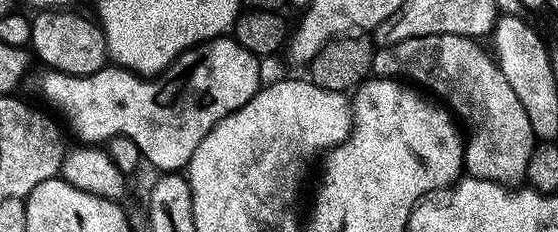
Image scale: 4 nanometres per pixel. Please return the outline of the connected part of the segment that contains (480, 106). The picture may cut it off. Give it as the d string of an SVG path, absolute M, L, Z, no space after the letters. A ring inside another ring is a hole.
M432 35L431 37L411 37L407 41L399 41L390 47L377 47L373 52L372 74L383 79L408 81L426 92L434 91L434 93L429 93L436 96L460 120L463 127L463 122L465 122L464 130L467 134L463 139L464 170L475 179L517 185L525 179L527 161L531 161L531 153L535 146L531 121L527 121L527 113L519 97L515 97L515 89L507 85L507 77L503 77L496 58L493 58L487 51L485 53L477 43L480 42L468 35Z

